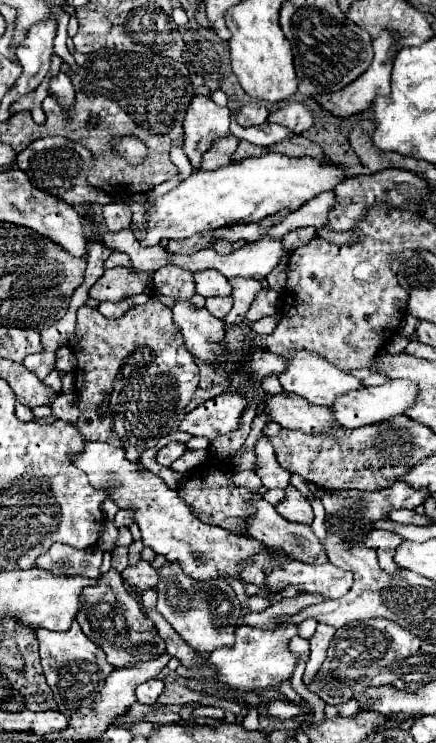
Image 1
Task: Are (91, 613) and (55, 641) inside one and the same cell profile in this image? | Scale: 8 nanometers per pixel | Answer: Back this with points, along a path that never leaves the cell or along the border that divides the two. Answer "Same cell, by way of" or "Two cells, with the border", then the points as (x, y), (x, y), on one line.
Two cells, with the border (75, 621), (79, 623), (81, 630), (89, 637), (89, 640), (92, 640), (105, 652), (106, 659), (112, 664), (114, 669)

